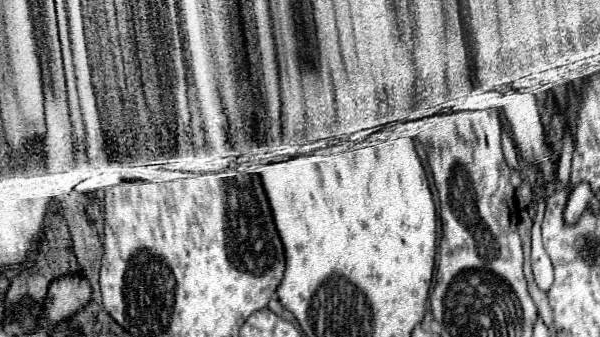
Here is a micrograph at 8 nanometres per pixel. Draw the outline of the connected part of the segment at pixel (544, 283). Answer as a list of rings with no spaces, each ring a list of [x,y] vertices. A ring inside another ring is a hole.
[[[539,200],[537,204],[537,216],[535,216],[535,224],[533,224],[533,250],[531,250],[531,264],[533,264],[533,276],[535,282],[541,290],[549,290],[553,284],[553,264],[547,256],[547,252],[543,250],[541,244],[541,220],[543,220],[543,212],[545,212],[545,200]]]

